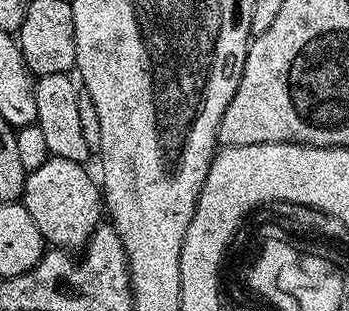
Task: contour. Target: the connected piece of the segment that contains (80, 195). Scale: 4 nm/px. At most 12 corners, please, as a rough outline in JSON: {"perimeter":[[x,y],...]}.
{"perimeter":[[49,157],[20,203],[43,242],[81,250],[104,217],[80,161]]}

